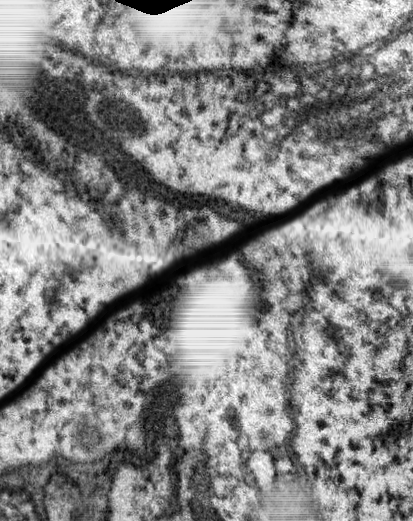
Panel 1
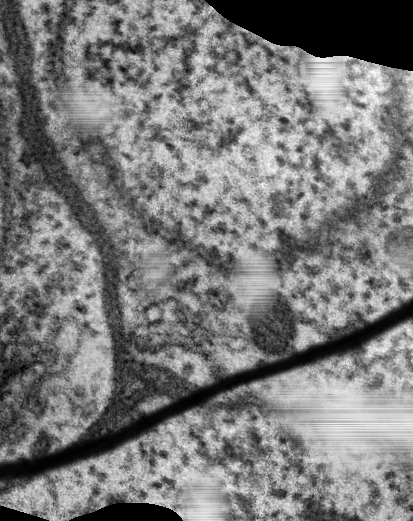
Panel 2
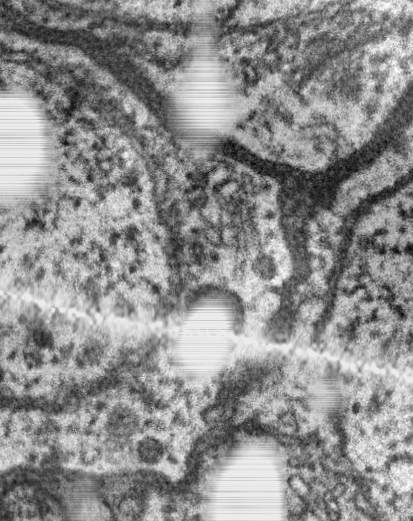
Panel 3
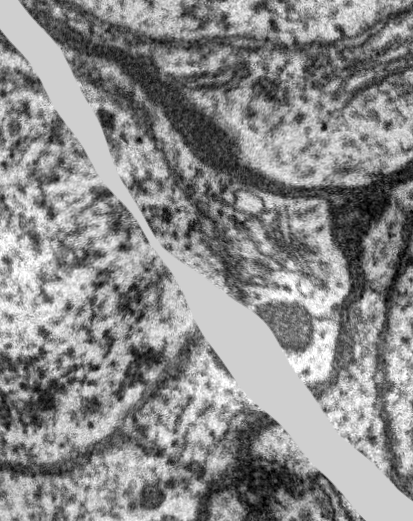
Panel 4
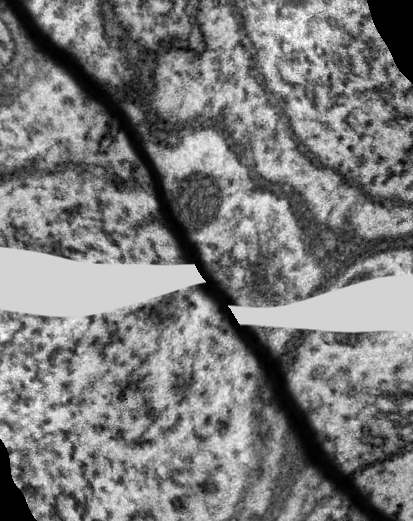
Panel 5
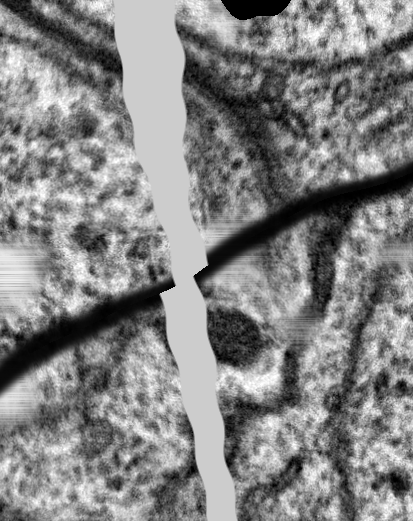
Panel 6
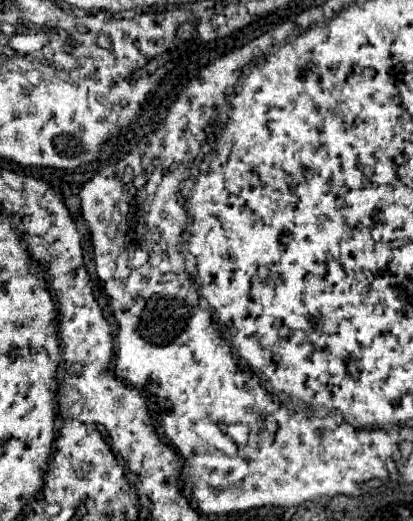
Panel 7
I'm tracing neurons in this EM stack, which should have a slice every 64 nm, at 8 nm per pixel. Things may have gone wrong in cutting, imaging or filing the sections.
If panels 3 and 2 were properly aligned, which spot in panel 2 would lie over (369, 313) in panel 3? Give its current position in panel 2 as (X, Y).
(227, 454)

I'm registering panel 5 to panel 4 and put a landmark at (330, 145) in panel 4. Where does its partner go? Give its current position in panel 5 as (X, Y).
(342, 365)

